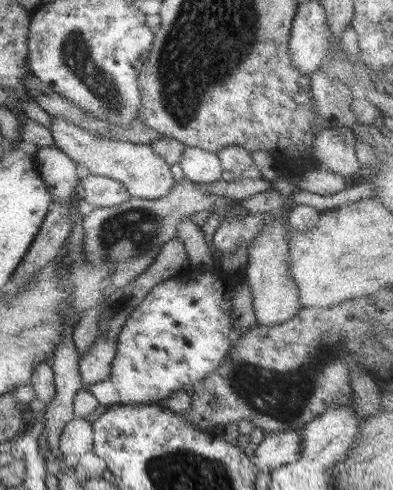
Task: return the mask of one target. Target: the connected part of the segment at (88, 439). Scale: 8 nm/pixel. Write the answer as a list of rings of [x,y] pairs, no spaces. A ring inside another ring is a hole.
[[[75,417],[64,427],[59,447],[64,454],[88,454],[93,452],[93,438],[91,422]]]

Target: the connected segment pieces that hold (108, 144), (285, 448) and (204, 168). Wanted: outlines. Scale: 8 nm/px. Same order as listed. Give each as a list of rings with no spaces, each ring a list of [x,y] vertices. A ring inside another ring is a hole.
[[[49,115],[52,139],[56,148],[66,153],[84,174],[105,176],[121,182],[130,197],[156,200],[168,195],[175,185],[170,165],[160,155],[154,153],[150,145],[98,138],[90,131],[76,126],[63,116]]]
[[[298,431],[270,432],[259,443],[251,463],[256,472],[274,470],[300,458],[301,435]]]
[[[185,146],[179,165],[186,179],[201,184],[219,181],[223,171],[216,153],[190,146]]]

